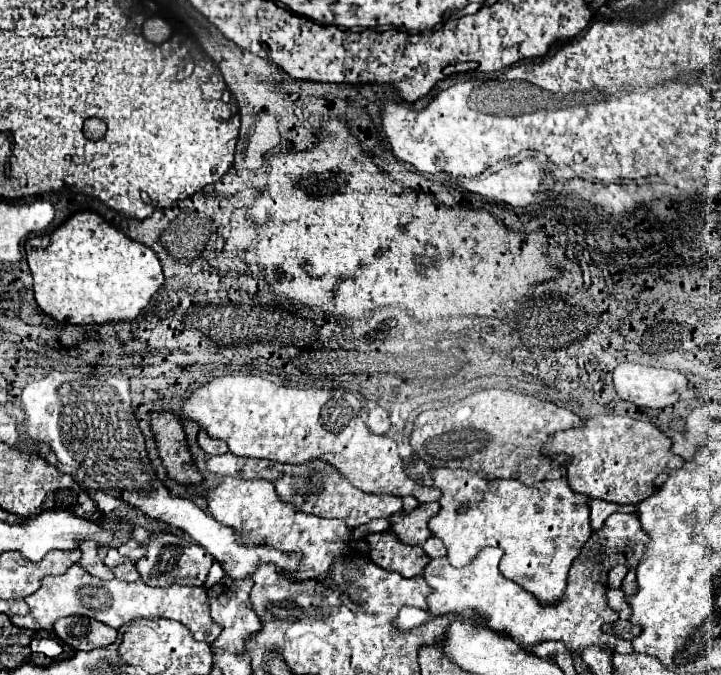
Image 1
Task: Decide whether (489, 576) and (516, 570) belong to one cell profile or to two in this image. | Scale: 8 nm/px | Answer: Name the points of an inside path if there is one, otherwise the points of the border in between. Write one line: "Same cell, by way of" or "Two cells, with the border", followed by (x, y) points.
Two cells, with the border (494, 547), (499, 547), (503, 551), (499, 564), (500, 573), (510, 578), (514, 583), (521, 585), (526, 591), (533, 593)

